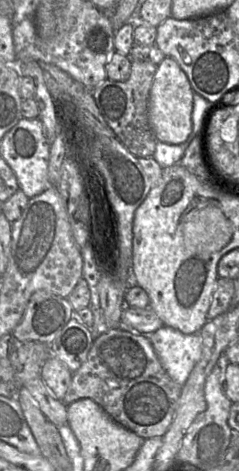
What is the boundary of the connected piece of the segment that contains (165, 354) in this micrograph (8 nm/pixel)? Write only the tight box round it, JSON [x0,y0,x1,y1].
[146,326,201,386]

